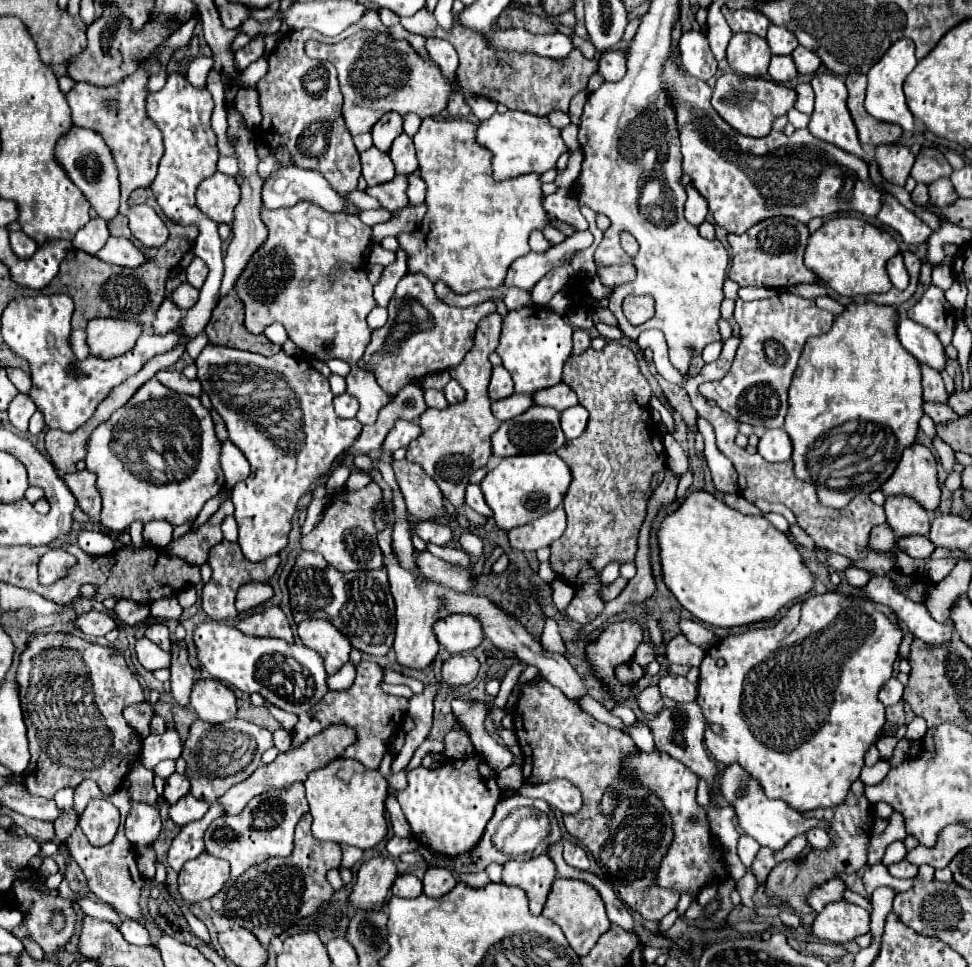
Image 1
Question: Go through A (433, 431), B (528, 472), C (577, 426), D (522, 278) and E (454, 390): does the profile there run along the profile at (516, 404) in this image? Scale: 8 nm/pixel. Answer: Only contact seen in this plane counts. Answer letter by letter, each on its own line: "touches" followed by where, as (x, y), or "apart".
A: touches (493, 413)
B: apart
C: apart
D: apart
E: apart

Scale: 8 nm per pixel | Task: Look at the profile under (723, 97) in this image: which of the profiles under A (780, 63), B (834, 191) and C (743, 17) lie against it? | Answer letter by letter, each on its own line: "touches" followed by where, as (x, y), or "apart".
A: touches (775, 81)
B: touches (730, 124)
C: apart

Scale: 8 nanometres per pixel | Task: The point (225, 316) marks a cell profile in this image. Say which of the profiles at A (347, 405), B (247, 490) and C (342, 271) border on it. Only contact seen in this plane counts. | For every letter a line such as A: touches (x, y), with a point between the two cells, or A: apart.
A: apart
B: touches (244, 349)
C: touches (244, 315)

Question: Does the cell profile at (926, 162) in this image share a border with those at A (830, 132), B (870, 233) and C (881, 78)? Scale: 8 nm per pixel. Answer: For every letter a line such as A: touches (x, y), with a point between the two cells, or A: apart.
A: apart
B: apart
C: apart

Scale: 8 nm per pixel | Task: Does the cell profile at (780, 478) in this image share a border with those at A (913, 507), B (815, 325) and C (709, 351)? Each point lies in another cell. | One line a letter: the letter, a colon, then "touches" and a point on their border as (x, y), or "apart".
A: touches (884, 513)
B: touches (725, 373)
C: touches (718, 356)

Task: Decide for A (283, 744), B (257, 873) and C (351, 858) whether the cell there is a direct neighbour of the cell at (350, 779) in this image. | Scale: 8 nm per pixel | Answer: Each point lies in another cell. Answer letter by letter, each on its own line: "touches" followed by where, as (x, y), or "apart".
A: apart
B: touches (318, 837)
C: touches (353, 845)

